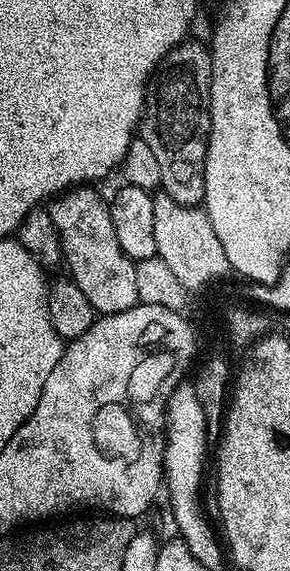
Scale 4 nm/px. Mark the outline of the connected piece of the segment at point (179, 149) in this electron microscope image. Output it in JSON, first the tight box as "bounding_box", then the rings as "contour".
{"bounding_box":[138,40,212,207],"contour":[[[185,40],[160,61],[151,80],[148,94],[144,97],[144,116],[138,127],[139,137],[150,144],[154,160],[162,172],[160,181],[163,193],[168,194],[180,205],[199,207],[206,192],[206,152],[208,133],[212,131],[212,52],[207,45]]]}

